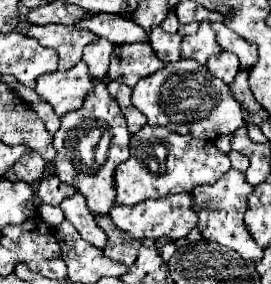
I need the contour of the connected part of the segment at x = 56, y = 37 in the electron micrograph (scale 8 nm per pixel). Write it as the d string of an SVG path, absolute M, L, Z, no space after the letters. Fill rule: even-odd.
M32 24L28 28L28 36L36 38L42 46L50 46L58 52L60 56L60 68L58 70L68 70L74 64L82 60L82 50L86 44L96 40L98 36L88 32L88 30L78 30L78 28L68 28L60 24L46 24L46 26L36 26Z

